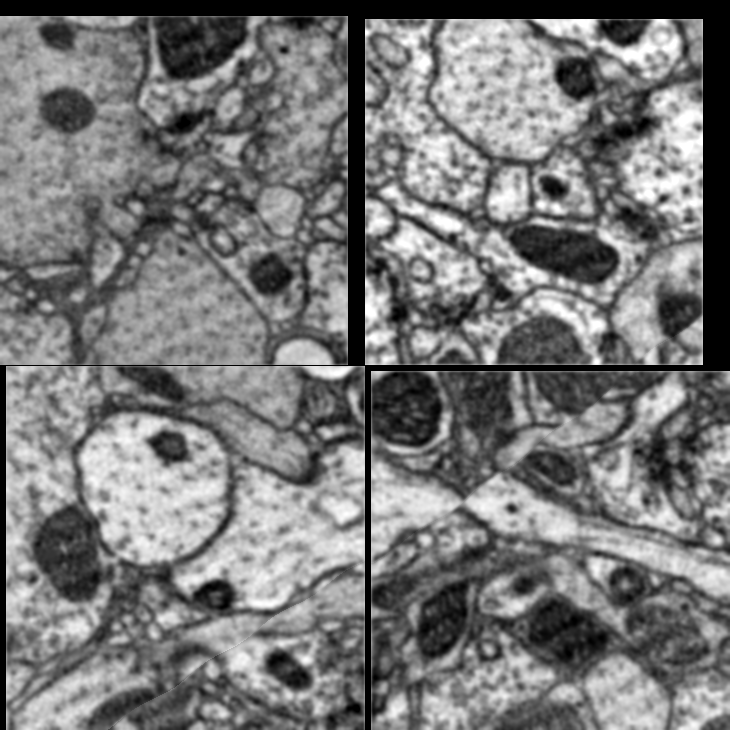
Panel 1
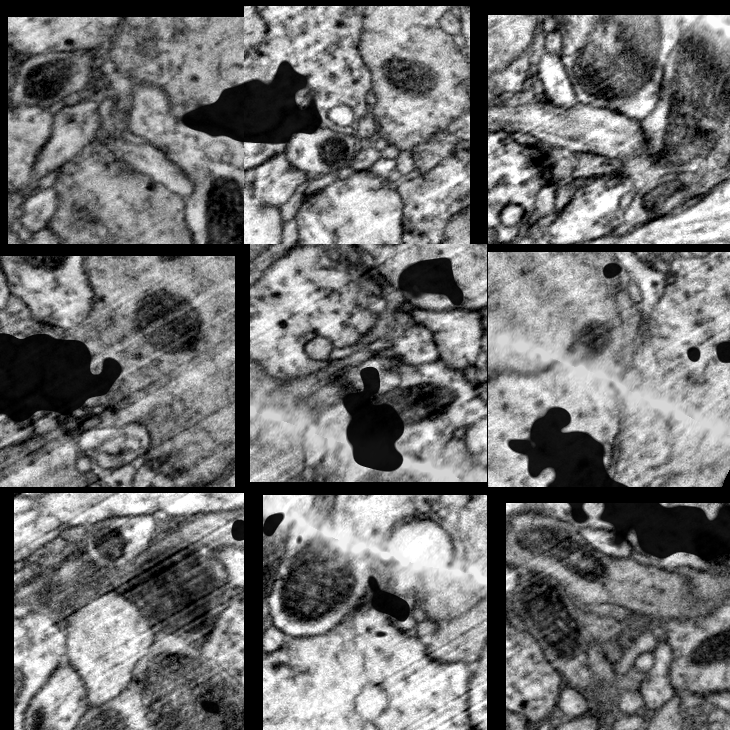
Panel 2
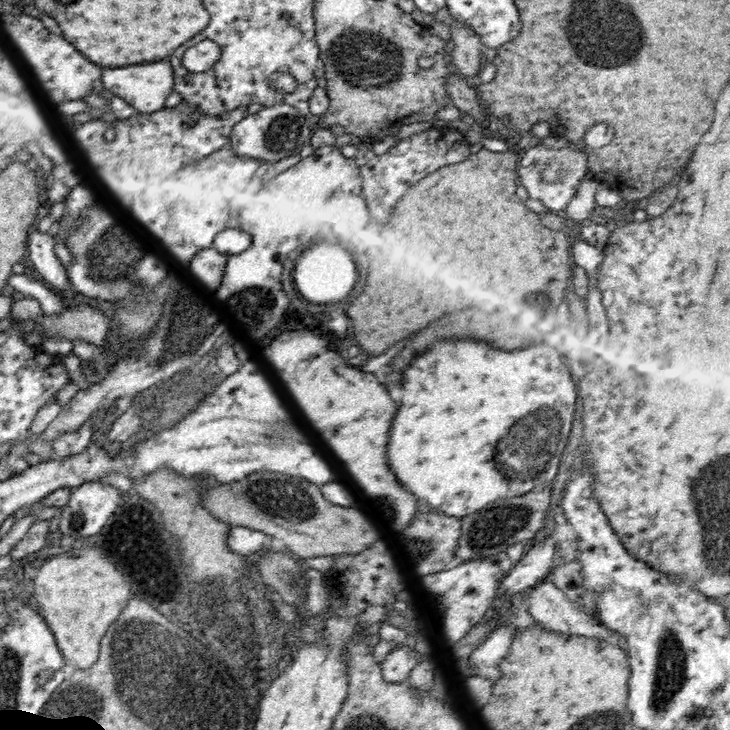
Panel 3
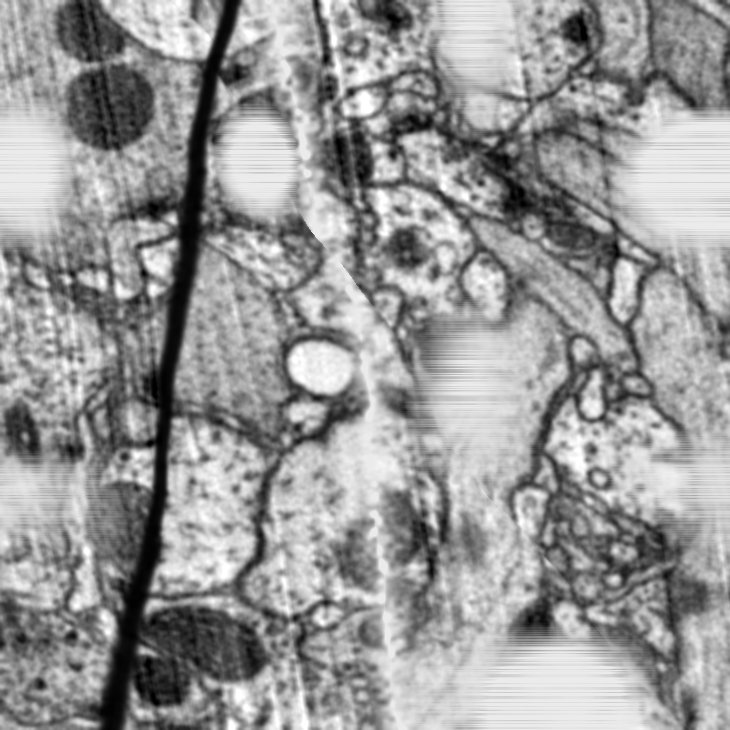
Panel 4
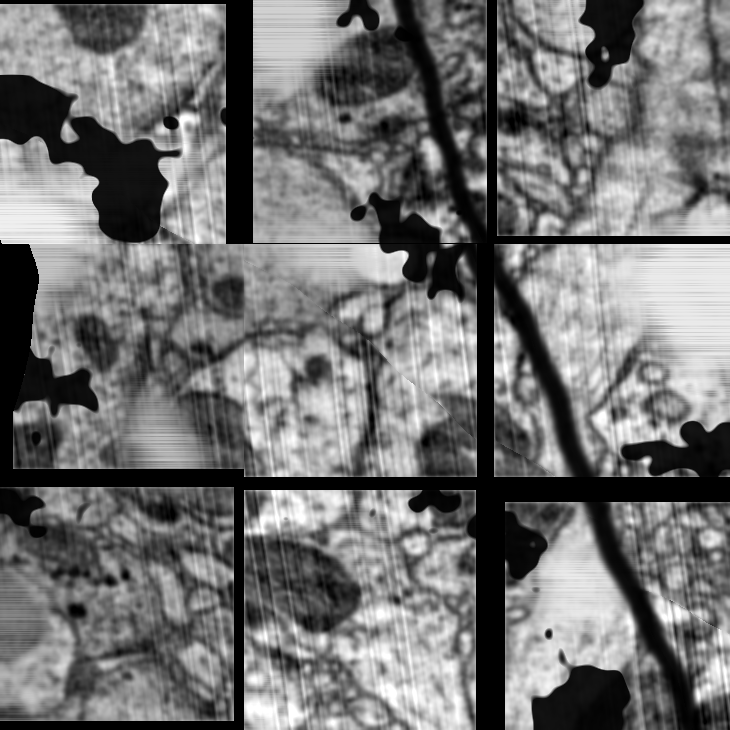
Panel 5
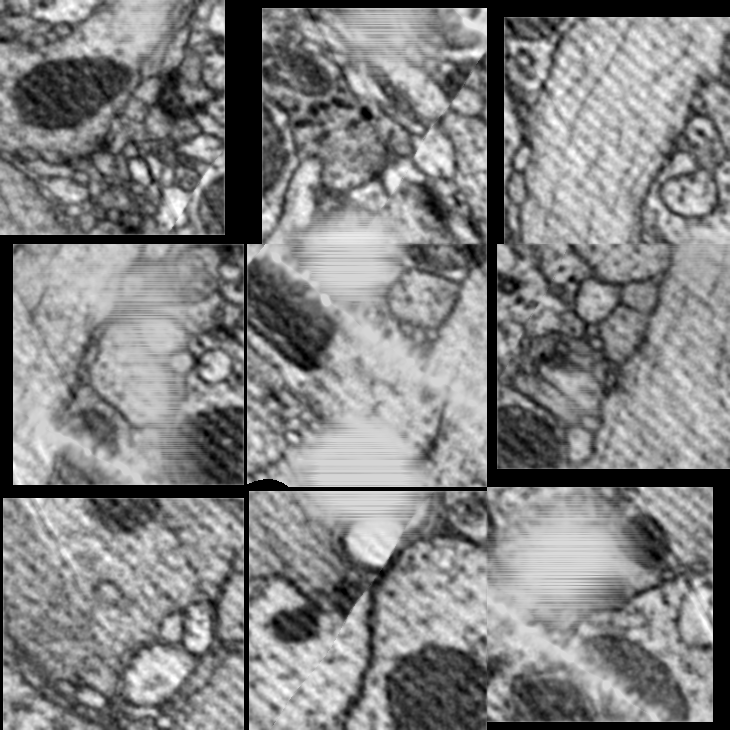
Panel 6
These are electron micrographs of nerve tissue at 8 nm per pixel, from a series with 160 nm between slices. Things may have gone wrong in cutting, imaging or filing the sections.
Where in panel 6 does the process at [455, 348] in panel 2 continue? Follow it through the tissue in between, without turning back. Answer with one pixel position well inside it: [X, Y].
[595, 299]

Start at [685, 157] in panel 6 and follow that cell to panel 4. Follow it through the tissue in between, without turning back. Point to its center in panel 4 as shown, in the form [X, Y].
[643, 453]

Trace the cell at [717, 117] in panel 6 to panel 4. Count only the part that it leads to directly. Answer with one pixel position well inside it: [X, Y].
[547, 278]

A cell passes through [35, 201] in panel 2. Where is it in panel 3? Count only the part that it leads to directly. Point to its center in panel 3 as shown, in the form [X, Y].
[490, 651]

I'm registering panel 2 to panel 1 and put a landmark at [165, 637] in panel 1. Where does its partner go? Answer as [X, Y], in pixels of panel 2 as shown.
[40, 122]

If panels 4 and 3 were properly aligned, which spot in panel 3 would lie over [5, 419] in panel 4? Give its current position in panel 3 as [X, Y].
[681, 346]

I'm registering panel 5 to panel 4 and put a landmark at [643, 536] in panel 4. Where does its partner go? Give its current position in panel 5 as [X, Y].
[726, 515]

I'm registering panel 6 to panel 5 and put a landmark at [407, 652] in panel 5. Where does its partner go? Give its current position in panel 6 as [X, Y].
[387, 393]

